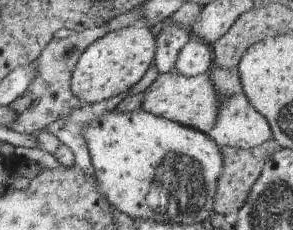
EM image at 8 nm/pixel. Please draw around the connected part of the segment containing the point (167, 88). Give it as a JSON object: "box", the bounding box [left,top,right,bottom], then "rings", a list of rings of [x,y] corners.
{"box":[140,71,226,133],"rings":[[[176,71],[159,74],[142,94],[143,101],[140,109],[204,133],[207,133],[216,123],[219,100],[226,95],[221,93],[220,90],[216,92],[216,88],[212,87],[211,71],[191,77],[179,74]]]}

